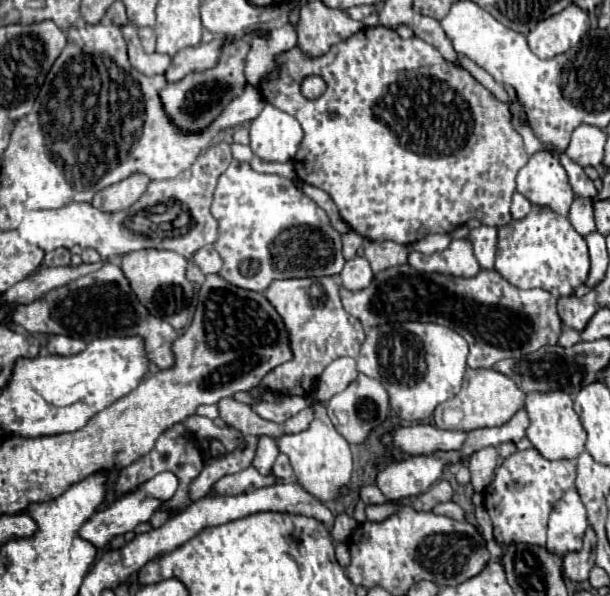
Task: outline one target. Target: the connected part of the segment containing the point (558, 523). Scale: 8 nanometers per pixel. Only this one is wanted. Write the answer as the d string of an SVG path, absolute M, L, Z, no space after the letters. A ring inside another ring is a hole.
M575 489L567 491L553 507L547 531L547 549L553 555L567 555L581 551L587 529L585 507Z

